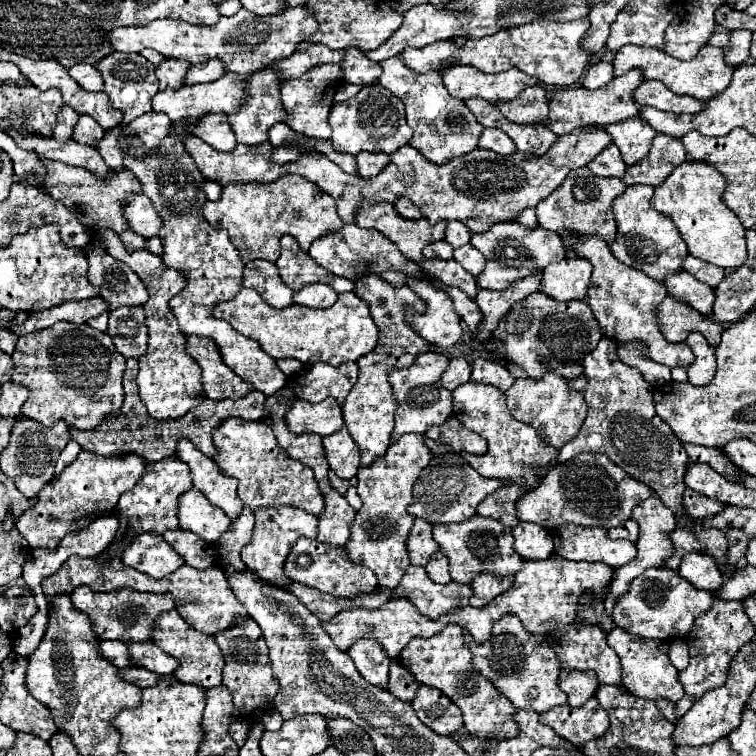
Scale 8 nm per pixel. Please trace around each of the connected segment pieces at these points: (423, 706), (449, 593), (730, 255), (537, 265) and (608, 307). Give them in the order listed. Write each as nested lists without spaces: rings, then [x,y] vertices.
[[[422,685],[412,701],[418,719],[438,735],[452,735],[464,727],[462,711],[440,689]]]
[[[410,565],[400,585],[394,589],[394,597],[408,597],[420,613],[438,619],[440,615],[448,615],[452,609],[470,605],[472,587],[456,581],[450,581],[448,585],[432,583],[424,567]]]
[[[684,161],[664,179],[664,183],[654,187],[652,207],[656,211],[664,211],[672,217],[674,225],[678,227],[682,239],[688,245],[690,255],[718,265],[722,269],[736,269],[746,259],[744,235],[746,229],[742,227],[740,219],[736,219],[734,211],[728,211],[726,203],[722,201],[724,193],[724,175],[712,167],[712,163],[692,163]]]
[[[496,223],[492,225],[486,233],[476,233],[472,235],[470,243],[486,257],[486,269],[478,275],[476,283],[482,289],[504,289],[514,281],[520,281],[528,275],[538,275],[548,267],[550,263],[558,263],[566,257],[566,249],[562,245],[562,239],[544,229],[544,227],[534,227],[526,229],[520,223]]]
[[[598,237],[582,241],[582,243],[574,243],[574,247],[566,245],[566,249],[574,251],[578,257],[590,259],[590,263],[594,265],[592,283],[588,289],[588,305],[590,305],[592,313],[596,315],[606,337],[614,339],[616,343],[640,339],[648,347],[648,357],[654,359],[656,363],[662,363],[668,367],[676,367],[676,365],[688,367],[692,363],[694,355],[692,355],[690,347],[686,343],[664,341],[664,335],[660,331],[660,325],[656,319],[656,307],[660,305],[660,301],[664,301],[664,297],[668,293],[664,283],[644,275],[642,271],[636,271],[634,267],[620,263],[612,255],[610,245],[606,241],[600,241]]]

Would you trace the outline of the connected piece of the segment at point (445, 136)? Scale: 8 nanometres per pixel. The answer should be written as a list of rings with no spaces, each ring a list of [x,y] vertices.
[[[390,57],[380,63],[384,73],[378,79],[388,91],[400,97],[406,105],[406,121],[412,127],[414,135],[410,139],[410,147],[418,149],[428,161],[436,165],[444,165],[450,159],[466,155],[478,147],[478,139],[484,127],[476,121],[472,111],[466,107],[464,101],[452,99],[448,91],[444,91],[442,73],[414,73],[398,57]]]

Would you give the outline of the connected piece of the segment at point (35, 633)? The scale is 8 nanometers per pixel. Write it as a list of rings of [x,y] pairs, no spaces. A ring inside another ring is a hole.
[[[40,607],[38,613],[18,631],[18,637],[14,641],[14,651],[22,657],[28,657],[40,643],[46,627],[48,627],[48,609]]]

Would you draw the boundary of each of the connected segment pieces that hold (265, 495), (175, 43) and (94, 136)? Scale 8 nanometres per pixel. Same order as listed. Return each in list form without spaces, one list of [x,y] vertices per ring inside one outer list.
[[[230,417],[214,431],[214,445],[220,451],[214,457],[216,465],[224,475],[236,477],[240,481],[238,497],[246,507],[256,511],[260,507],[292,505],[314,515],[324,511],[324,497],[316,483],[314,471],[308,465],[290,459],[276,443],[276,437],[266,423]]]
[[[306,5],[292,7],[284,11],[282,15],[268,15],[258,17],[252,15],[252,11],[240,9],[232,17],[222,17],[212,27],[196,27],[190,23],[180,23],[172,19],[158,19],[144,27],[118,27],[108,33],[110,43],[116,51],[142,51],[144,47],[150,47],[164,57],[176,57],[186,59],[188,63],[204,63],[212,57],[218,57],[224,61],[226,71],[234,71],[240,77],[254,73],[258,69],[264,69],[272,61],[280,61],[290,57],[298,43],[306,41],[316,33],[316,17],[312,11],[308,11]]]
[[[80,115],[78,117],[78,123],[74,127],[74,139],[78,143],[84,143],[84,145],[94,145],[100,137],[104,135],[104,129],[96,123],[96,119],[92,119],[90,115]]]

